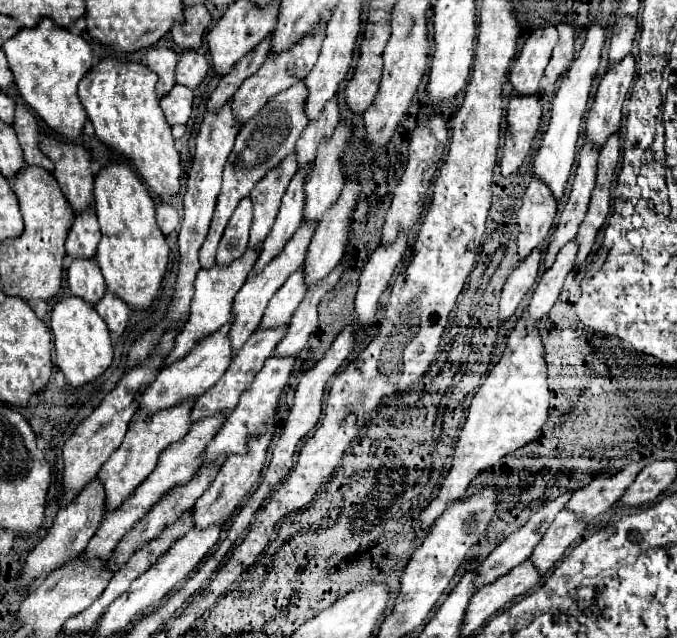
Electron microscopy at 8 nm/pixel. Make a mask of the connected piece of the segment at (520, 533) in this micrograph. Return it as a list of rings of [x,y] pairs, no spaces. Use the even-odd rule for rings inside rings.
[[[571,491],[565,495],[559,495],[549,505],[541,507],[523,527],[519,527],[515,533],[511,533],[501,545],[497,545],[491,555],[479,565],[477,577],[475,577],[475,589],[481,589],[495,579],[507,575],[513,567],[517,567],[521,561],[525,561],[531,551],[535,549],[537,541],[545,535],[545,529],[553,523],[553,517],[563,509],[563,505],[569,501]]]

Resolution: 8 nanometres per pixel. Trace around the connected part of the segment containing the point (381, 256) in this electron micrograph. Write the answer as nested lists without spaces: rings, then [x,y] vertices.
[[[399,233],[397,241],[393,241],[389,245],[381,245],[371,253],[367,265],[361,271],[359,291],[355,297],[355,311],[357,311],[359,325],[367,327],[373,321],[377,321],[375,315],[379,309],[379,297],[387,289],[387,285],[393,277],[393,271],[395,271],[397,263],[401,261],[405,249],[407,249],[405,233]]]

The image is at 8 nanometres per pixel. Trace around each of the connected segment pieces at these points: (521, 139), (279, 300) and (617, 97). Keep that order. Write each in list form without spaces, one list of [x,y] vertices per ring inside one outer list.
[[[533,95],[513,97],[507,107],[507,131],[503,135],[501,153],[501,175],[511,175],[517,171],[531,151],[531,143],[537,135],[541,121],[541,105]]]
[[[301,267],[271,297],[271,301],[267,305],[267,311],[263,315],[261,325],[263,327],[279,327],[279,325],[285,325],[289,321],[289,317],[295,313],[295,309],[301,303],[301,299],[305,297],[305,293],[307,293],[305,269]]]
[[[627,55],[619,65],[609,69],[595,93],[593,105],[587,113],[585,137],[597,147],[603,147],[607,137],[617,133],[621,127],[621,107],[627,97],[635,75],[635,59]]]

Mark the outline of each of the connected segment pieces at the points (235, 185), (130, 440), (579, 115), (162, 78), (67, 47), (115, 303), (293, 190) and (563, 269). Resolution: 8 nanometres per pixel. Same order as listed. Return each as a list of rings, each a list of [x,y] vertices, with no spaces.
[[[297,81],[297,85],[291,85],[289,89],[285,89],[285,93],[277,93],[273,95],[261,109],[261,113],[257,113],[257,117],[249,119],[235,141],[235,147],[227,159],[225,171],[223,171],[223,187],[217,199],[217,207],[215,207],[215,215],[209,227],[209,235],[199,251],[199,261],[201,267],[211,267],[215,263],[215,251],[219,245],[219,239],[223,235],[223,229],[229,221],[229,217],[233,215],[237,203],[247,197],[251,193],[251,189],[257,185],[257,181],[273,167],[277,167],[289,153],[293,153],[295,143],[299,139],[299,135],[303,133],[303,129],[309,123],[309,117],[305,117],[305,109],[301,109],[301,105],[305,105],[305,81]]]
[[[185,401],[185,405],[173,405],[173,409],[165,409],[165,413],[153,413],[153,417],[141,417],[137,425],[129,425],[129,431],[121,447],[107,459],[107,463],[99,471],[107,493],[107,513],[117,509],[133,493],[133,489],[151,473],[167,445],[185,437],[185,433],[191,429],[189,421],[191,409],[193,401]]]
[[[595,23],[593,27],[589,27],[587,39],[583,43],[583,49],[581,49],[579,57],[573,61],[569,73],[563,77],[563,81],[559,85],[557,95],[553,97],[551,121],[549,121],[549,127],[547,127],[547,131],[543,135],[541,147],[539,147],[537,155],[535,155],[535,161],[533,161],[535,177],[541,183],[549,185],[555,201],[559,201],[563,197],[565,183],[567,183],[567,179],[571,175],[571,167],[573,167],[573,161],[575,161],[577,139],[579,139],[579,129],[581,129],[581,121],[583,121],[583,115],[585,115],[585,109],[587,109],[591,83],[593,83],[593,77],[595,77],[599,61],[601,61],[601,49],[603,49],[605,39],[607,39],[605,35],[607,35],[607,29],[601,23]]]
[[[151,47],[147,51],[147,67],[159,75],[157,83],[157,95],[165,97],[173,85],[175,85],[175,65],[177,65],[177,53],[165,47]]]
[[[43,19],[35,29],[21,29],[11,37],[3,45],[3,51],[23,101],[47,123],[51,131],[75,141],[87,121],[87,113],[77,97],[77,85],[85,73],[89,73],[89,67],[93,67],[89,43],[63,27],[53,25],[53,21]]]
[[[107,291],[105,297],[97,303],[95,311],[107,323],[107,327],[109,327],[113,337],[121,337],[123,335],[123,331],[127,327],[127,319],[129,319],[129,309],[127,309],[127,305],[123,305],[123,301],[117,295]]]
[[[295,173],[281,201],[281,209],[277,213],[275,225],[269,237],[263,241],[263,253],[255,263],[255,269],[251,271],[251,275],[257,275],[265,267],[265,263],[271,261],[283,249],[283,245],[293,237],[293,233],[299,229],[303,221],[303,203],[305,203],[303,185],[305,185],[305,173]]]
[[[571,241],[565,245],[565,249],[559,251],[553,267],[549,271],[545,271],[545,275],[541,277],[531,303],[527,307],[529,311],[529,327],[537,325],[543,317],[547,317],[547,313],[551,311],[551,307],[555,305],[563,281],[567,277],[567,273],[573,269],[573,261],[575,261],[575,253],[577,253],[577,241]]]

